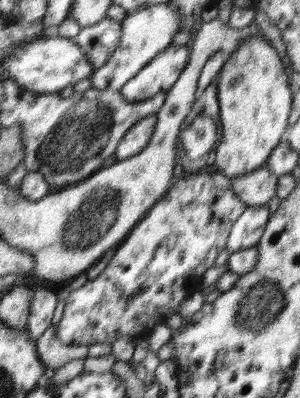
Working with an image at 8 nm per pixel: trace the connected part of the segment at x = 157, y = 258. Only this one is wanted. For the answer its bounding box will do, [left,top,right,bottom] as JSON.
[56,170,248,346]

